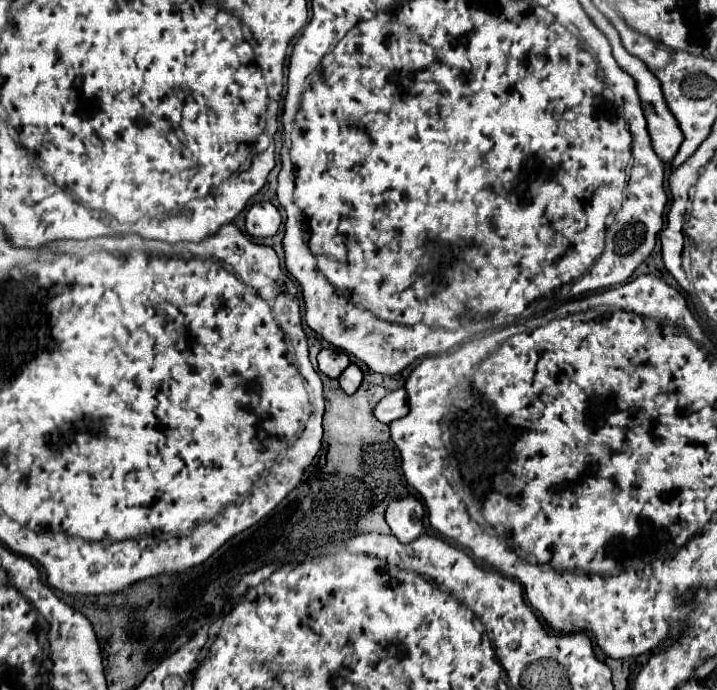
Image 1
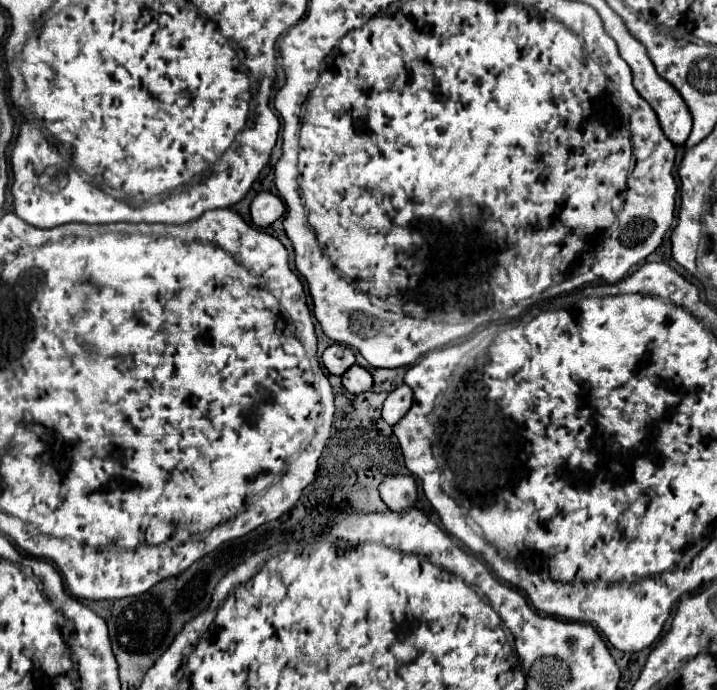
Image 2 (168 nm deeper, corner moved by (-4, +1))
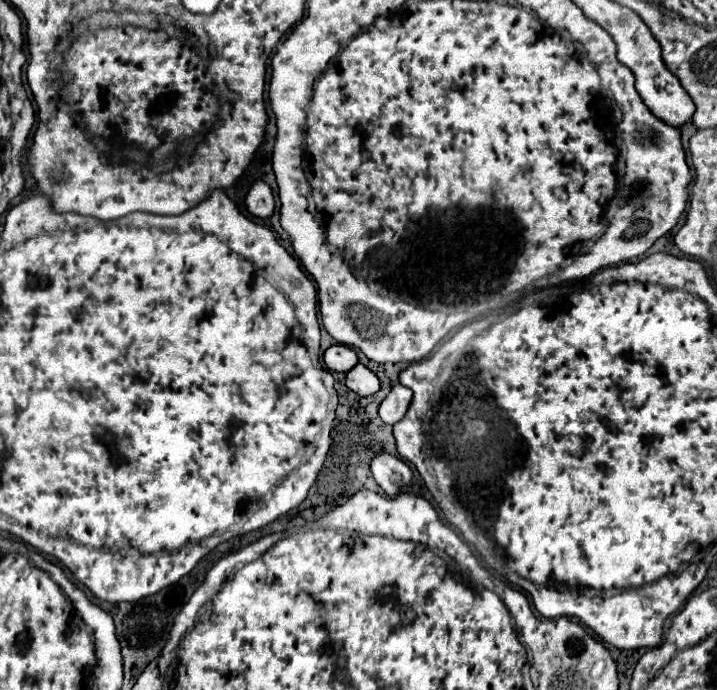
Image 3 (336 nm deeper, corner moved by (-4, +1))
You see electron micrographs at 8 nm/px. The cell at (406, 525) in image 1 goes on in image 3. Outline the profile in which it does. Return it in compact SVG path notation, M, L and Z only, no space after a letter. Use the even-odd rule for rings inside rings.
M386 451L376 453L374 459L372 459L372 463L370 463L370 467L372 467L374 479L384 489L384 493L390 495L390 497L394 497L396 493L400 493L402 485L406 485L406 483L412 481L410 467L402 459L394 457L394 455L386 453Z

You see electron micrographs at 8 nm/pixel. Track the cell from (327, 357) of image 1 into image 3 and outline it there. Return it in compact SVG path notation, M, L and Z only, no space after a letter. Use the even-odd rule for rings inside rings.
M332 345L326 349L324 353L324 361L328 365L328 369L332 371L340 371L340 373L346 373L350 371L352 367L358 365L358 355L352 347L348 345Z

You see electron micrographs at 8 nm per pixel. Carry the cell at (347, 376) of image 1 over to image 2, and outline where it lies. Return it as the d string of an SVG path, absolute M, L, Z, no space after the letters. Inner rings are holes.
M352 365L344 375L342 375L342 385L350 391L350 393L362 393L368 391L372 387L372 375L360 367L360 365Z

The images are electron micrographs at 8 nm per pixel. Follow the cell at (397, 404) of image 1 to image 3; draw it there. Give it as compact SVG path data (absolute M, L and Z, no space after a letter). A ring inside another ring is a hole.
M396 385L396 387L388 393L388 397L380 403L380 409L378 409L380 419L382 419L384 423L390 423L390 425L398 423L398 421L406 415L410 401L412 401L412 391L406 389L404 385Z

